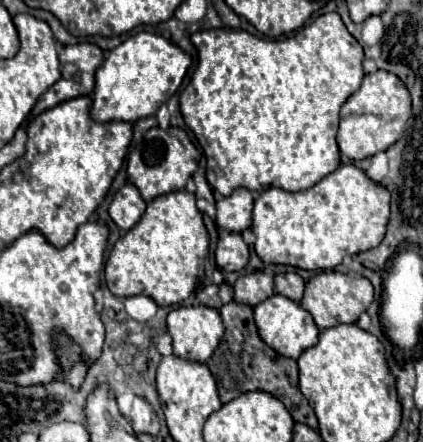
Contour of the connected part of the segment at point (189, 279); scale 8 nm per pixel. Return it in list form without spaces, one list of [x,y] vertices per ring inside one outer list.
[[[175,190],[151,200],[141,220],[115,242],[105,264],[105,280],[119,298],[145,294],[159,306],[181,304],[203,282],[207,254],[209,234],[195,206],[195,194]]]

